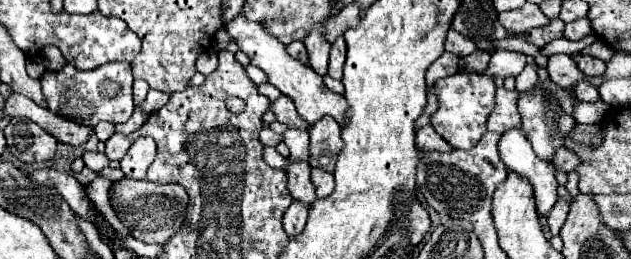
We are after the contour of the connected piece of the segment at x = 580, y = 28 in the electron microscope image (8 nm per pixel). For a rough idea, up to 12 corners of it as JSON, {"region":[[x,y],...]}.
{"region":[[588,19],[566,23],[564,37],[580,41],[593,33]]}

